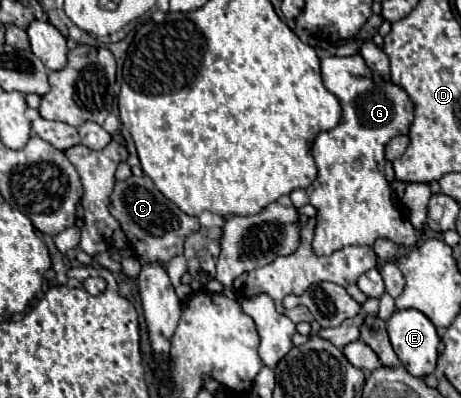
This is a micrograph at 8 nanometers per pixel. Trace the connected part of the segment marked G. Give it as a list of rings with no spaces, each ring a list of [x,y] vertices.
[[[360,55],[324,57],[322,59],[322,81],[324,81],[324,87],[332,95],[336,95],[336,99],[340,101],[342,119],[334,129],[318,133],[314,139],[314,145],[312,145],[312,157],[314,157],[318,175],[316,175],[316,181],[306,189],[306,193],[308,193],[310,205],[314,205],[318,209],[318,215],[316,215],[318,225],[316,225],[314,243],[312,243],[316,255],[330,255],[348,245],[372,245],[378,237],[392,239],[404,247],[414,245],[418,239],[422,239],[422,233],[410,225],[404,209],[398,207],[390,199],[392,189],[384,177],[386,143],[396,135],[408,133],[410,123],[414,119],[414,105],[410,103],[408,95],[398,85],[394,85],[392,81],[382,81],[382,79],[374,77]]]

